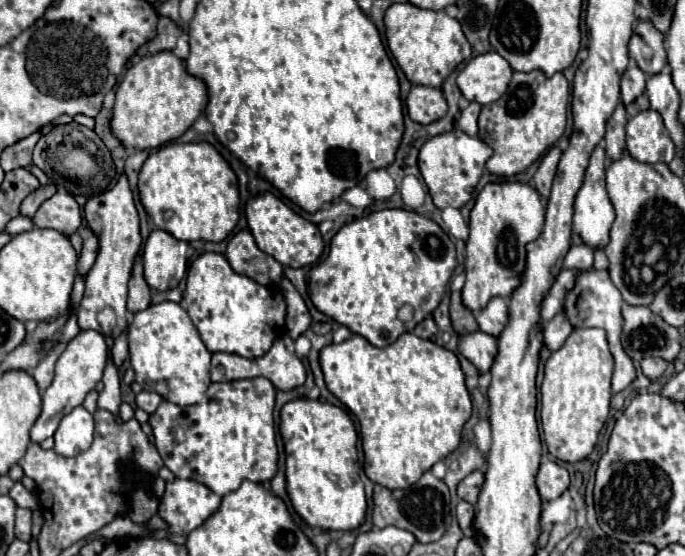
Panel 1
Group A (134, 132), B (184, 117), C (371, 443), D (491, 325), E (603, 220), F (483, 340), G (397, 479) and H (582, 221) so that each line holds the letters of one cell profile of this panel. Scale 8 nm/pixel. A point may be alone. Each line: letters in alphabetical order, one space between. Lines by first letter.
A B
C G
D
E H
F

